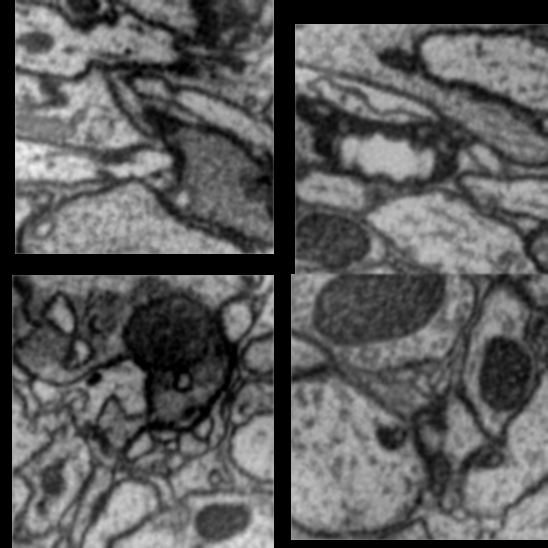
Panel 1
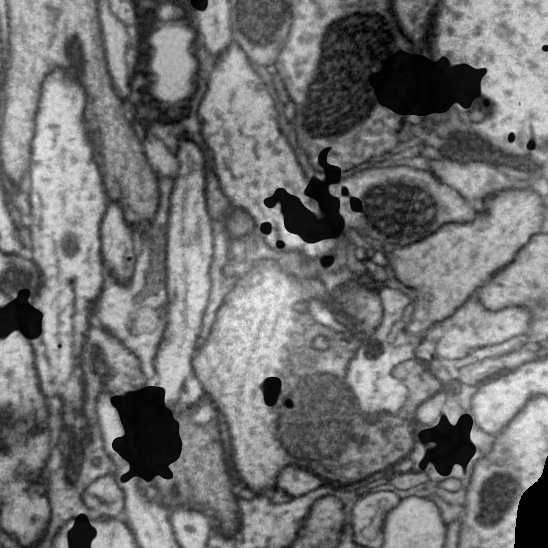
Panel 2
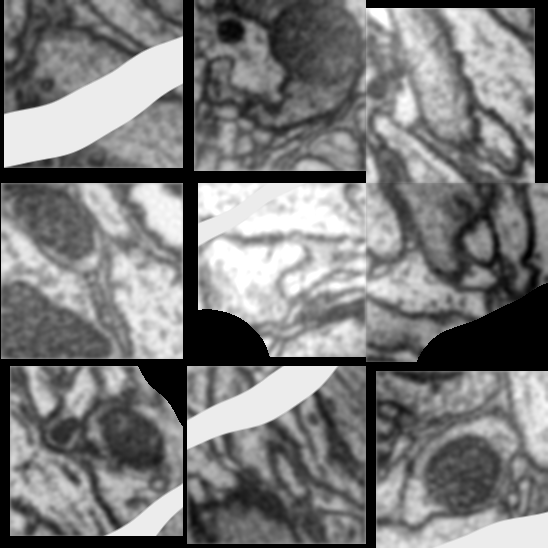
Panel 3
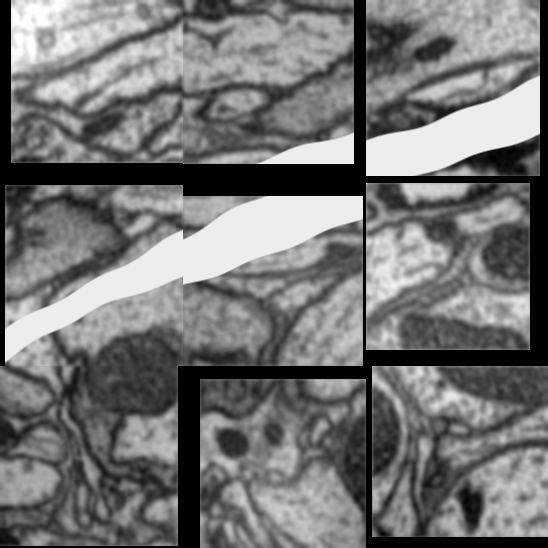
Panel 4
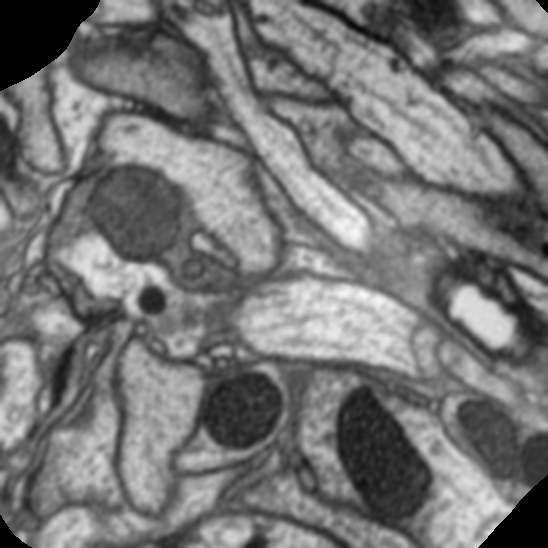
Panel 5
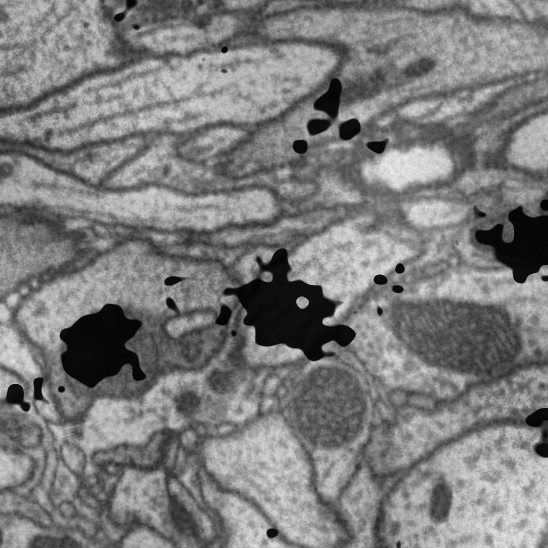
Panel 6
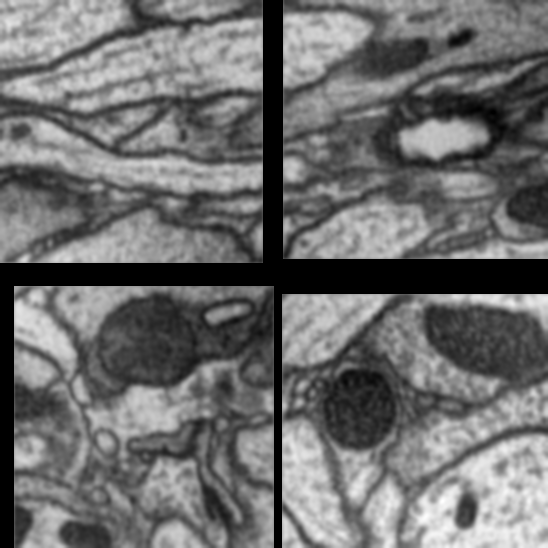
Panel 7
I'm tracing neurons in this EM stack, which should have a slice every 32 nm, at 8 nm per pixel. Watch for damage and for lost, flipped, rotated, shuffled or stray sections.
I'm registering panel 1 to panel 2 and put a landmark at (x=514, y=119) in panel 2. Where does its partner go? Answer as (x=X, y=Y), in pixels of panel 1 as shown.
(x=398, y=473)

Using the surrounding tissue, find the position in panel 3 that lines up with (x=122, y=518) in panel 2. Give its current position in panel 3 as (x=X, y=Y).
(x=519, y=184)

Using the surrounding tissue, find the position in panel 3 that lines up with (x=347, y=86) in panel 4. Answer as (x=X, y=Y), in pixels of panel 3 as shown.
(x=440, y=68)

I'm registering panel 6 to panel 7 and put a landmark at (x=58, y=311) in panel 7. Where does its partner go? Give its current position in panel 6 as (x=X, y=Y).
(x=20, y=327)

